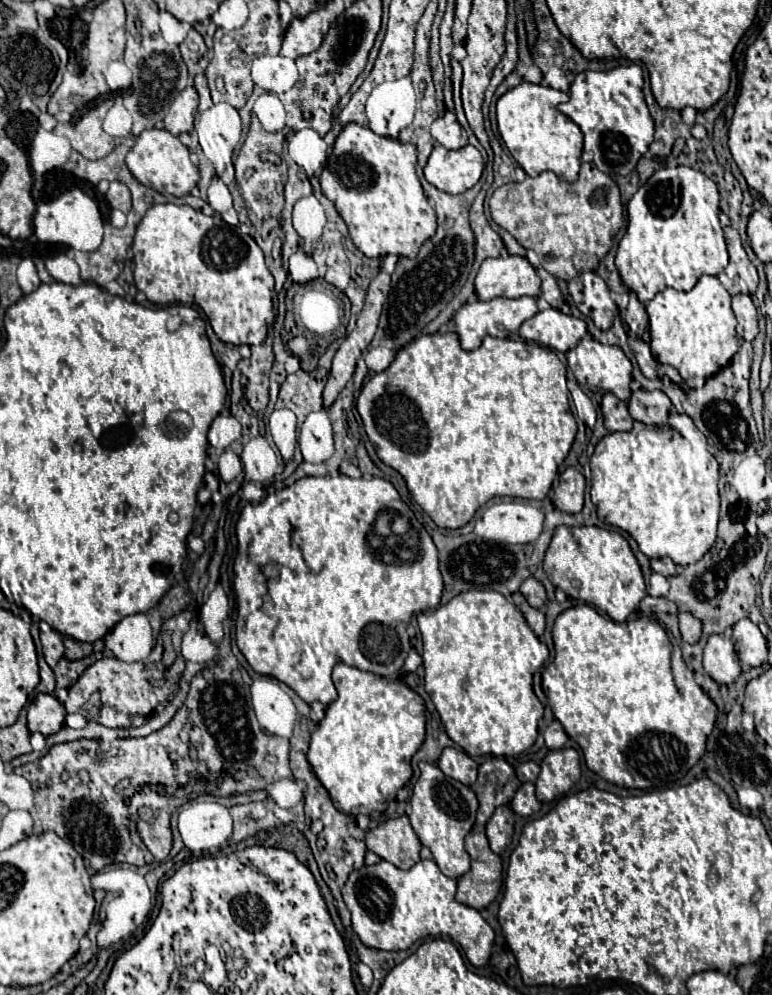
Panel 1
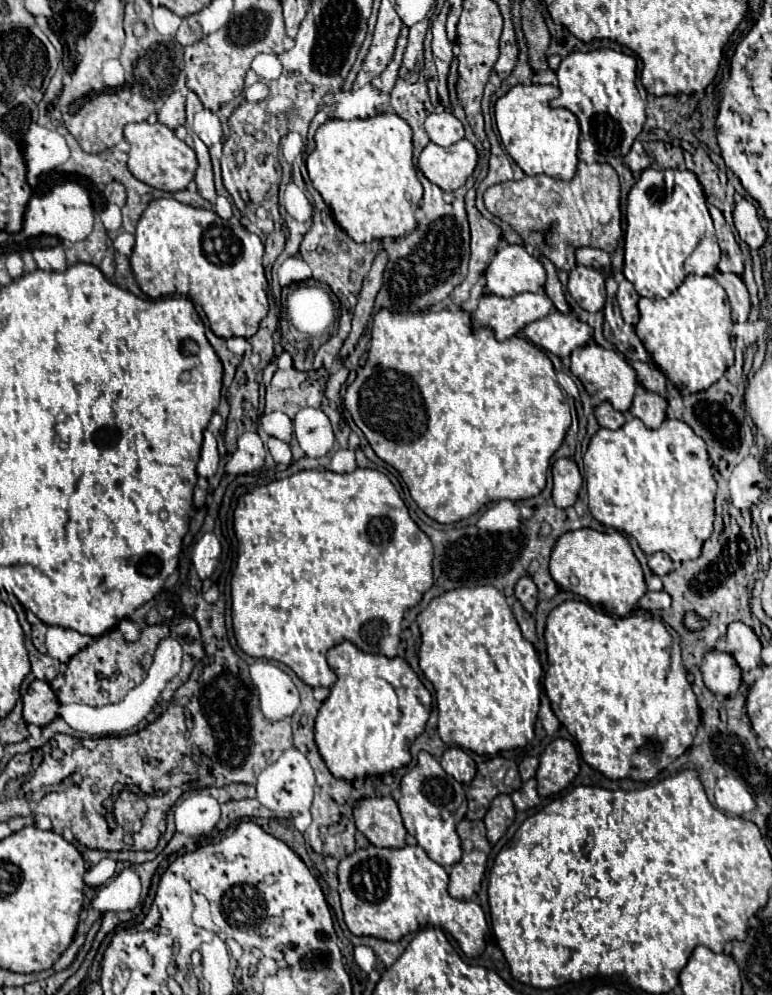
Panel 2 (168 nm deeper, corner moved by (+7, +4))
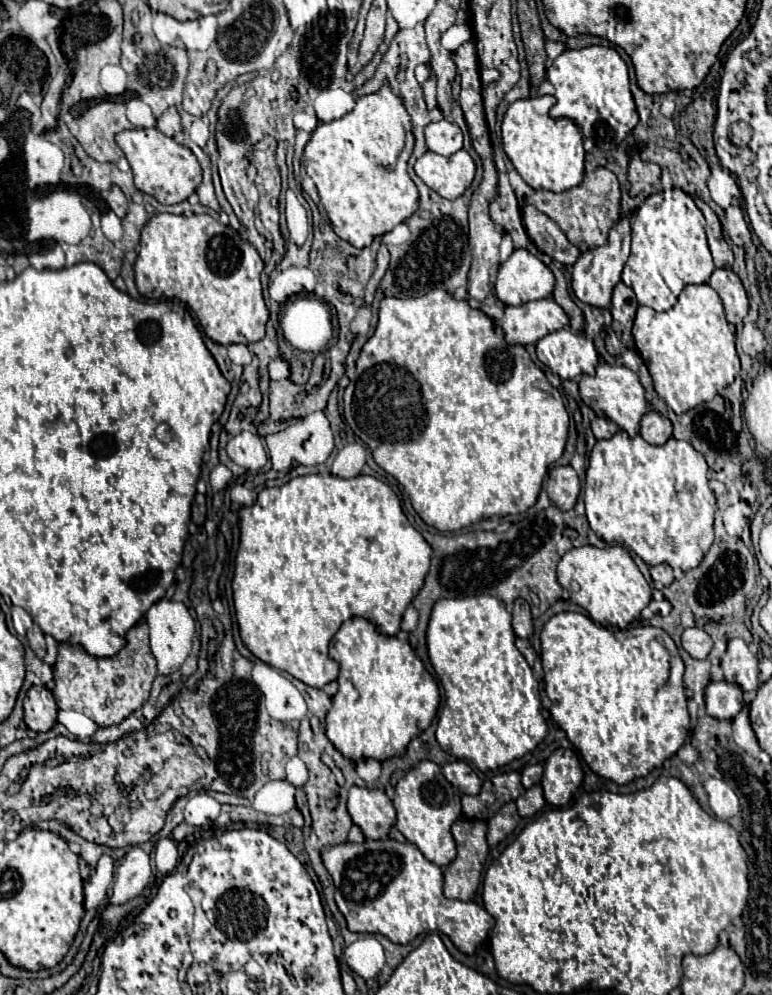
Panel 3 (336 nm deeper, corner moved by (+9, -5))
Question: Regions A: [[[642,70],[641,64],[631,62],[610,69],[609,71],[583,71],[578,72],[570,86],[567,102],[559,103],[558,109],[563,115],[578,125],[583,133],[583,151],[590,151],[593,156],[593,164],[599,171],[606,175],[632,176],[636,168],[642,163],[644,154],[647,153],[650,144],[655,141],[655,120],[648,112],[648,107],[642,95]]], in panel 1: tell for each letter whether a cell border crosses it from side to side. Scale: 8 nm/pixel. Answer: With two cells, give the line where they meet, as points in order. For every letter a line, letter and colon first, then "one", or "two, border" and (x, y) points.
A: one

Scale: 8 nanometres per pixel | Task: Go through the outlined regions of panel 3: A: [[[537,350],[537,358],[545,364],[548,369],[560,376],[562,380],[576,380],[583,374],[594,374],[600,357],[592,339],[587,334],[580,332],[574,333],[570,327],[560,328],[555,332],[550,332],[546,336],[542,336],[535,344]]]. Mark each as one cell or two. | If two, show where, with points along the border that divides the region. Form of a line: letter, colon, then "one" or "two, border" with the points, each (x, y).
A: one

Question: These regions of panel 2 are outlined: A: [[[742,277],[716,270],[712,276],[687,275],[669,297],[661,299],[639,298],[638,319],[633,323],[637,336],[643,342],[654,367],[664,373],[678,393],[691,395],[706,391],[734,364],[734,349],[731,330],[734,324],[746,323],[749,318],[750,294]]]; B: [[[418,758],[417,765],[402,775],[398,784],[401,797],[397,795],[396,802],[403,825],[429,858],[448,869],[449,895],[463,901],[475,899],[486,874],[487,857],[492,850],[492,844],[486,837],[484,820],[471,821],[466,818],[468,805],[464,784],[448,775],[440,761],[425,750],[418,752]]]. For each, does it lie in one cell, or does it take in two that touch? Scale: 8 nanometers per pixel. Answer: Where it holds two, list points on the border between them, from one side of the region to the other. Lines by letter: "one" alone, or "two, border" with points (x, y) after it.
A: two, border (712, 275), (726, 294), (727, 302), (730, 306), (731, 319), (734, 323)
B: two, border (465, 818), (455, 826), (460, 842), (461, 855), (449, 869)

